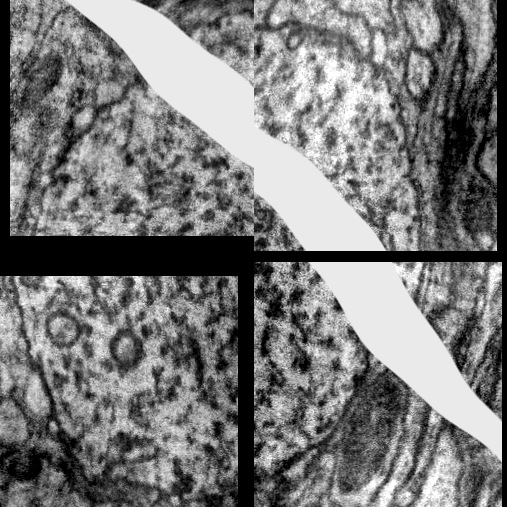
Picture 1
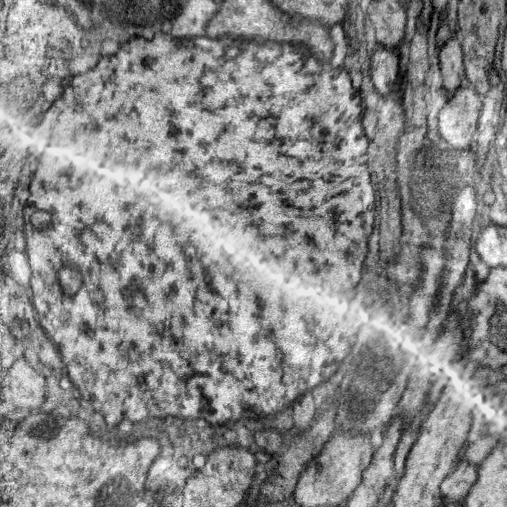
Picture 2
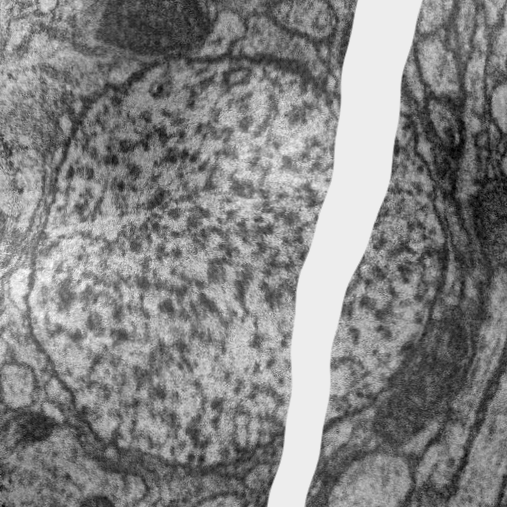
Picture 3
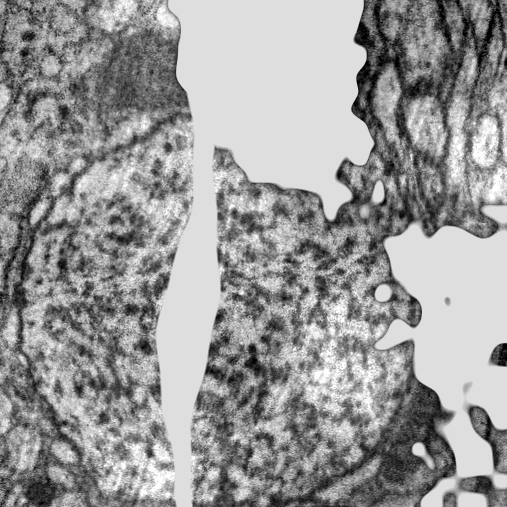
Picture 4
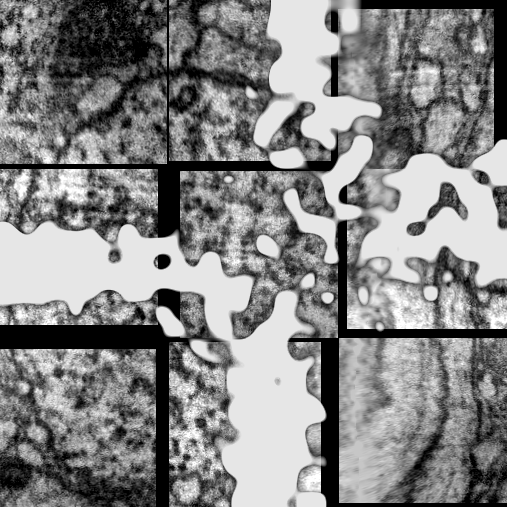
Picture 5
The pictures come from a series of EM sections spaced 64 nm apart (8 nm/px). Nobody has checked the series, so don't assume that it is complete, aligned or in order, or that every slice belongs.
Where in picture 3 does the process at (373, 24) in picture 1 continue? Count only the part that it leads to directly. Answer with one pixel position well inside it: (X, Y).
(300, 13)

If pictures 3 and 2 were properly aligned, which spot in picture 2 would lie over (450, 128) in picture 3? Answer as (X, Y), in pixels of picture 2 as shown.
(397, 87)

